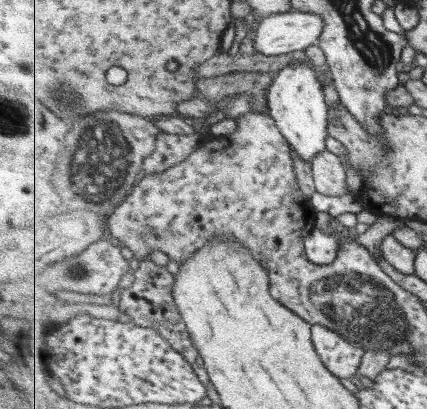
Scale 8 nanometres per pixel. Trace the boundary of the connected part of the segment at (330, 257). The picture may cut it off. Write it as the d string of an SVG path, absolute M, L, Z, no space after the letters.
M313 227L305 239L307 258L319 266L330 265L339 254L341 242L332 233Z

